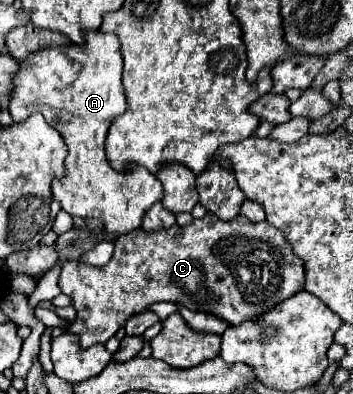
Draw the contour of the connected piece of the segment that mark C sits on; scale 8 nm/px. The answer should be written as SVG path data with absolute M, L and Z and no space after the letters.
M207 212L201 220L193 220L187 226L173 224L171 228L159 232L135 228L129 234L117 236L115 254L109 264L97 268L83 262L67 262L61 266L57 284L61 292L71 298L73 308L77 310L77 318L67 330L79 334L81 346L89 348L93 344L105 344L121 326L125 326L131 314L135 316L145 312L155 302L179 302L191 310L215 314L227 324L237 326L245 320L253 320L255 316L271 310L285 298L303 290L305 268L303 260L293 254L293 248L285 240L283 232L273 228L267 220L251 222L245 216L237 216L235 220L223 222Z

